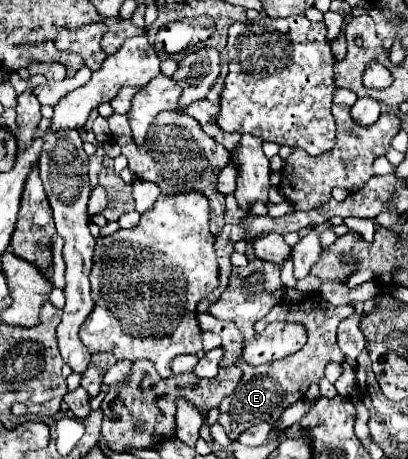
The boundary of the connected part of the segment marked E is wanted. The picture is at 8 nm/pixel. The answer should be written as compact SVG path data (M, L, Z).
M316 293L306 297L306 301L288 305L288 311L294 311L296 313L294 321L300 321L306 327L308 341L298 353L288 355L284 361L278 361L276 365L248 367L248 363L242 363L242 359L238 359L236 365L242 369L242 379L236 391L220 403L220 425L224 427L230 439L236 439L242 431L256 423L274 423L288 405L306 395L308 385L318 383L322 379L324 367L328 363L344 361L344 353L336 343L336 329L344 319L354 315L352 305L334 307L320 293Z

